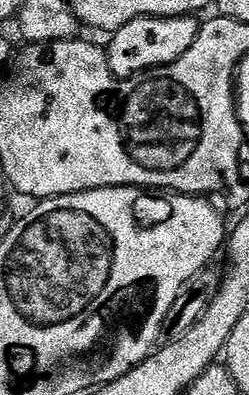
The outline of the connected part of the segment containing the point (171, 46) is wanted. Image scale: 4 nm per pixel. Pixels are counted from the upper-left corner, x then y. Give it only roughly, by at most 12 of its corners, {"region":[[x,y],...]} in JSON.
{"region":[[195,16],[139,17],[111,34],[108,66],[136,77],[194,43]]}

